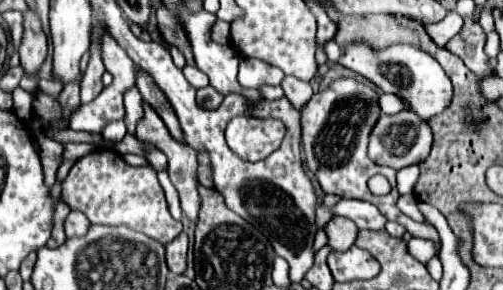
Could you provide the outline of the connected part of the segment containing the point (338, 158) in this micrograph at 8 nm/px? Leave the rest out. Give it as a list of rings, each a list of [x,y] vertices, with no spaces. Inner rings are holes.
[[[337,78],[327,90],[313,94],[309,104],[301,112],[301,138],[303,138],[307,168],[317,176],[325,194],[371,202],[373,206],[379,208],[379,212],[385,214],[387,220],[393,220],[393,222],[399,222],[401,226],[405,226],[405,230],[411,236],[431,240],[435,244],[437,256],[439,256],[441,242],[439,242],[437,230],[431,224],[421,224],[421,222],[411,220],[397,208],[399,192],[395,188],[395,170],[381,168],[375,162],[371,162],[367,156],[367,140],[369,140],[371,128],[379,116],[381,116],[381,110],[377,104],[377,92],[371,86],[361,84],[353,78]],[[375,174],[383,174],[389,180],[389,184],[393,186],[391,192],[383,198],[373,196],[371,190],[367,188],[369,178]]]

